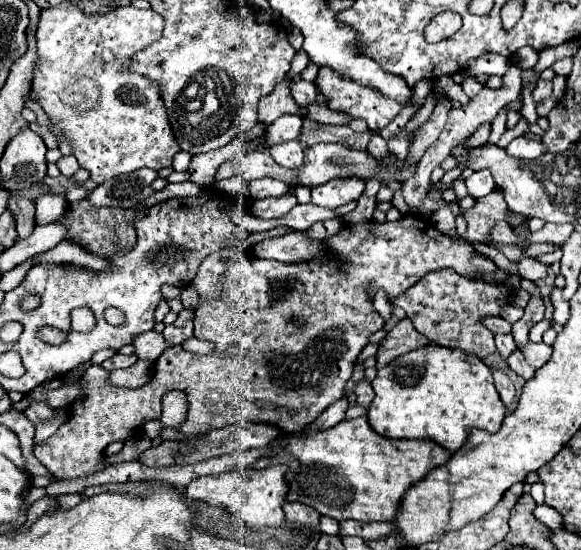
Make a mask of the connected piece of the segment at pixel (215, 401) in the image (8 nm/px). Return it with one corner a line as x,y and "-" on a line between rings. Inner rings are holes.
500,191
476,199
474,207
464,211
468,241
452,241
450,237
442,235
428,219
420,219
416,215
406,215
389,223
368,221
358,225
344,225
338,235
328,239
328,245
332,245
332,249
336,249
336,253
340,253
340,257
348,261
348,275
340,273
336,265
332,265
332,261
286,265
258,257
242,257
222,277
222,297
212,301
200,301
198,309
194,311
194,337
214,343
216,351
212,355
196,355
184,351
182,347
170,347
156,359
150,381
140,389
128,391
112,387
108,383
110,373
104,371
100,365
88,367
84,373
84,395
70,405
68,421
60,425
48,441
34,447
34,455
40,459
40,463
48,467
48,471
56,479
72,479
100,471
104,469
104,449
112,441
126,441
134,436
134,429
142,427
146,419
158,419
162,413
162,397
170,391
182,391
188,399
186,421
180,425
182,435
200,435
208,433
208,429
222,429
226,425
242,425
254,421
274,425
284,433
300,433
324,409
328,409
344,395
344,385
352,377
354,363
364,345
368,343
368,337
384,327
384,319
374,311
374,305
366,297
366,283
372,283
374,289
384,289
388,293
388,299
392,299
416,285
426,273
434,269
452,267
464,277
494,271
496,265
492,261
474,255
476,251
472,247
472,241
488,241
490,229
496,225
496,221
504,219
506,209
508,207
-
230,343
240,343
248,347
248,353
244,357
224,359
222,353
224,349
228,349
-
256,403
260,407
274,405
278,409
256,409

